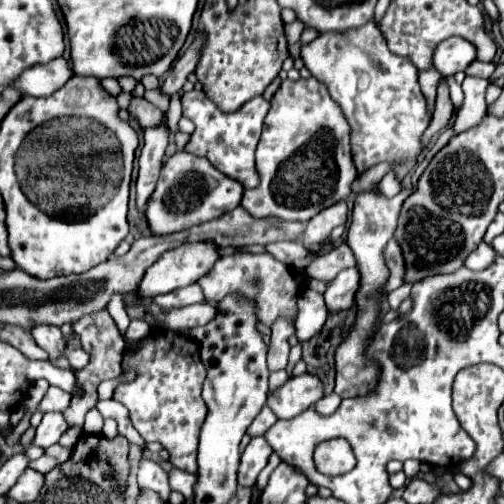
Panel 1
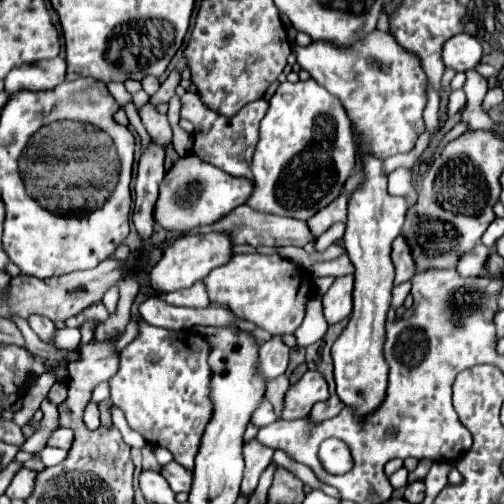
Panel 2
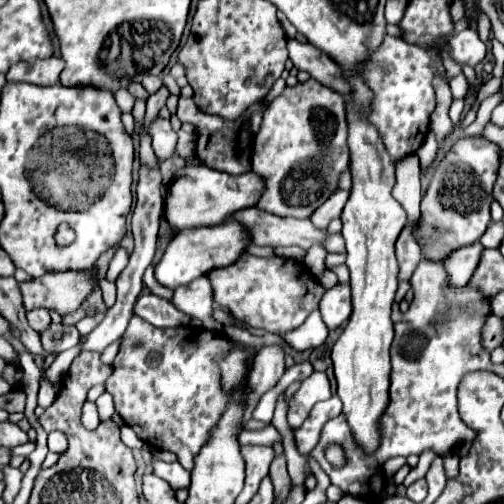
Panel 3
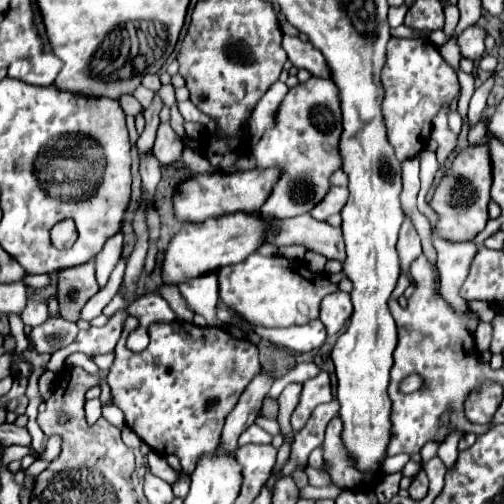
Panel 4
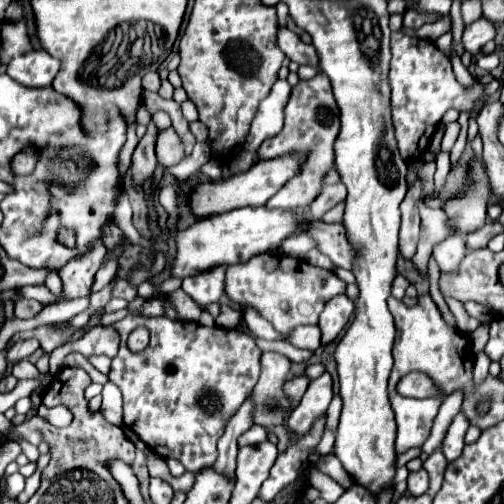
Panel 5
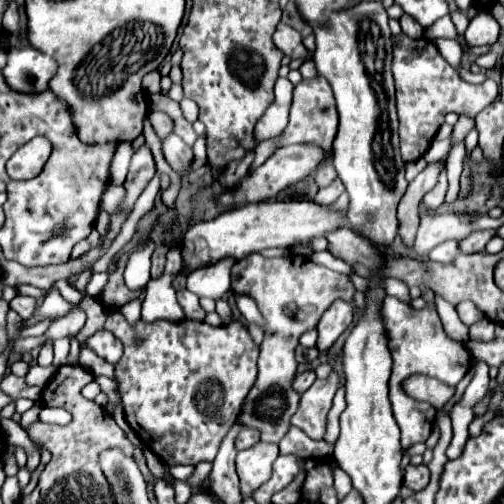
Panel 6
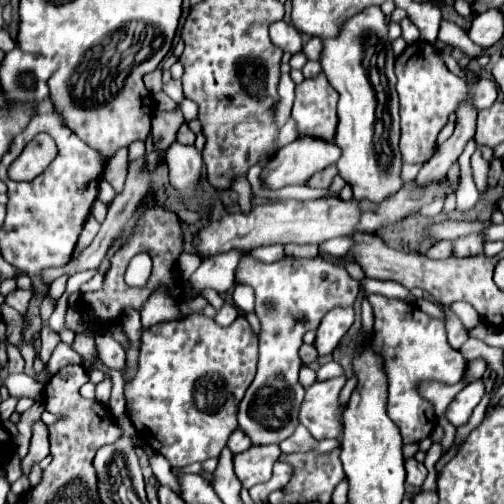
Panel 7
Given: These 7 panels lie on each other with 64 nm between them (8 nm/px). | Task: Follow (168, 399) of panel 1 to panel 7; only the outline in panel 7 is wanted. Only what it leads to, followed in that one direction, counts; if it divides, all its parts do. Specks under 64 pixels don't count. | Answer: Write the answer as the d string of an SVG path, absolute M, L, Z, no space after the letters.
M190 314L186 318L174 320L174 322L158 322L154 326L150 326L148 330L142 328L142 336L140 336L140 354L138 354L138 368L134 378L124 386L124 398L126 398L126 414L130 418L130 422L136 428L136 434L158 454L162 454L170 466L188 466L192 462L204 462L208 458L216 458L220 456L220 448L224 448L224 444L228 442L230 434L238 428L236 424L236 412L238 412L238 404L244 396L244 392L248 390L248 386L254 380L256 374L256 362L258 362L258 338L254 336L254 332L250 330L250 324L246 322L244 316L238 316L230 326L222 328L218 326L212 318L206 318L202 314Z

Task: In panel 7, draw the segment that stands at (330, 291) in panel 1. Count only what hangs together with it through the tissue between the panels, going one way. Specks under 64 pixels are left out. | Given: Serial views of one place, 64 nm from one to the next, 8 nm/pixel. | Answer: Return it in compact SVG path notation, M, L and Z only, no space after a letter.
M332 308L320 322L318 336L316 336L316 350L320 356L332 354L332 350L338 346L340 338L348 332L348 328L354 322L354 310L352 308Z

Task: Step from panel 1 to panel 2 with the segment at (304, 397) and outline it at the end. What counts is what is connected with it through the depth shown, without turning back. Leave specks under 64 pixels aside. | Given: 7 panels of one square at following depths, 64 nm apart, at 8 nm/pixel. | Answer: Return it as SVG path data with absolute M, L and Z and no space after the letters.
M308 370L296 384L290 384L290 388L286 390L282 418L304 418L310 414L310 408L320 400L328 400L328 384L320 372Z

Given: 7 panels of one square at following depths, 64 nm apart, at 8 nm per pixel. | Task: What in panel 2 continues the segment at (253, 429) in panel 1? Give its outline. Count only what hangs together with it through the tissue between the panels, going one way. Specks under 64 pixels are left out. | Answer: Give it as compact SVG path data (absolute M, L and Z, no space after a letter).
M264 398L262 400L262 404L260 404L260 408L254 412L254 416L252 416L252 424L256 426L256 428L264 428L264 426L268 426L268 424L272 424L276 420L276 414L274 414L274 410L272 410L272 404Z

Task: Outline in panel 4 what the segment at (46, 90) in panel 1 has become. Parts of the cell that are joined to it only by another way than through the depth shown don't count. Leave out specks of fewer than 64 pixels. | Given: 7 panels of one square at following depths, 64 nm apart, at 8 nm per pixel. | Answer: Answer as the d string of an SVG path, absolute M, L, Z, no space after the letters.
M44 52L34 58L22 58L12 62L8 68L8 76L34 86L50 86L54 84L60 68L60 58L56 58L52 52Z

